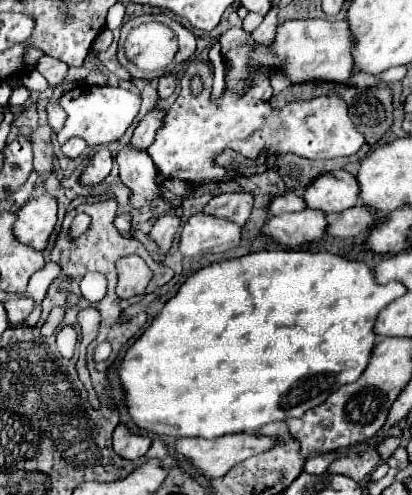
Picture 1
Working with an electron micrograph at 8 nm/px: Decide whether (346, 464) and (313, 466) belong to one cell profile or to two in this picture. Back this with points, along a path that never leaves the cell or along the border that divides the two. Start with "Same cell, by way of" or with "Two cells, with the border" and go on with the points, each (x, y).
Two cells, with the border (326, 473), (329, 464), (331, 464), (333, 460), (336, 460), (338, 458), (339, 453)

